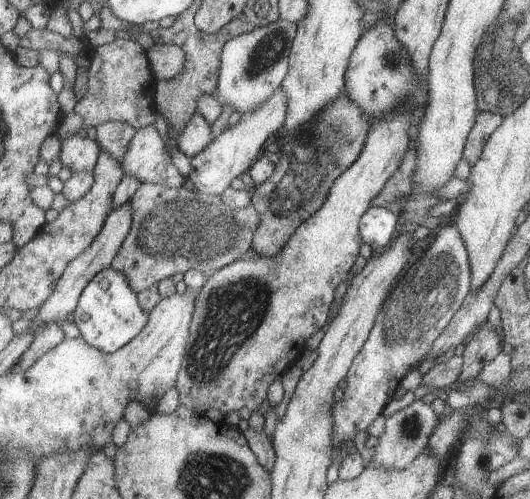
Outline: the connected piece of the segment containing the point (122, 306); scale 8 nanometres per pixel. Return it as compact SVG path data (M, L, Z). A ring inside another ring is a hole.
M109 268L99 273L83 291L78 308L74 311L74 323L80 330L80 336L95 349L112 354L131 343L146 327L150 320L150 312L142 308L139 294L131 287L131 282L119 270Z

